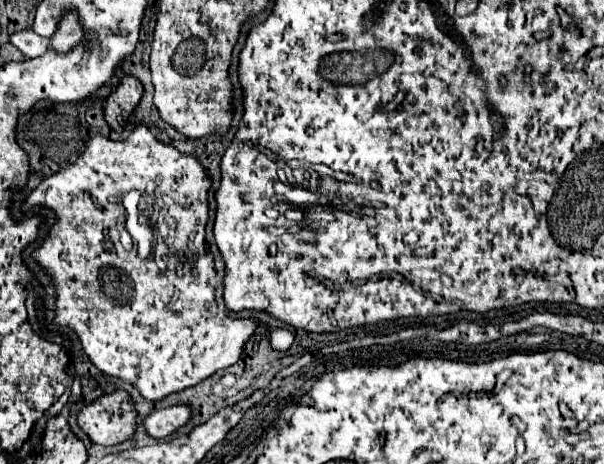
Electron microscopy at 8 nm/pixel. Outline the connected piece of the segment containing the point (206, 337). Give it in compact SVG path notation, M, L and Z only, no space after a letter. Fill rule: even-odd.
M138 125L134 129L134 133L126 139L126 141L110 141L106 137L92 137L88 141L88 147L84 151L84 155L70 167L58 171L56 175L50 175L46 177L24 201L24 209L30 209L34 205L44 205L44 207L50 207L54 209L54 213L58 215L58 223L54 225L50 237L46 239L46 243L34 251L34 257L40 261L42 267L46 267L46 271L52 275L54 279L54 285L56 285L56 317L54 321L58 325L68 325L72 327L82 345L84 345L84 353L92 359L92 363L104 371L106 375L112 375L112 377L118 377L122 381L128 381L132 383L140 395L148 401L158 401L158 399L164 399L166 395L170 393L176 393L176 391L182 391L186 387L192 387L196 383L200 383L202 379L210 377L212 373L220 371L220 369L226 369L230 365L234 365L244 349L244 343L248 341L248 337L254 333L256 329L256 321L254 319L230 319L226 317L226 311L222 307L216 305L214 301L214 289L216 289L216 271L214 271L214 261L212 261L212 253L208 251L208 245L204 241L204 227L206 227L206 219L208 219L208 189L210 189L210 181L206 179L206 173L204 169L200 167L200 163L194 159L194 157L186 157L182 153L178 153L174 147L170 145L164 145L160 141L154 139L154 135L148 131L148 127L144 125ZM160 175L160 183L156 185L156 201L152 205L152 211L150 211L150 225L152 229L156 229L156 233L160 233L158 241L164 243L168 247L168 255L158 255L156 247L158 247L158 241L152 245L152 257L148 259L142 259L138 257L138 249L136 245L126 251L120 243L120 229L118 229L118 219L126 215L124 207L118 203L120 197L124 195L124 191L134 191L134 189L144 189L148 185L148 181L154 181L154 177ZM158 297L176 297L172 303L166 303L166 305L158 305Z

